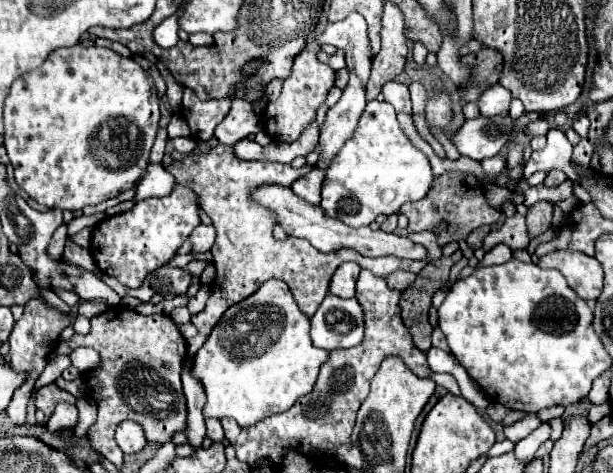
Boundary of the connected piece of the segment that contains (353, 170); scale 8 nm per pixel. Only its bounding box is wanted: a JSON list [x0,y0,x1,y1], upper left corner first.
[320,103,432,227]

